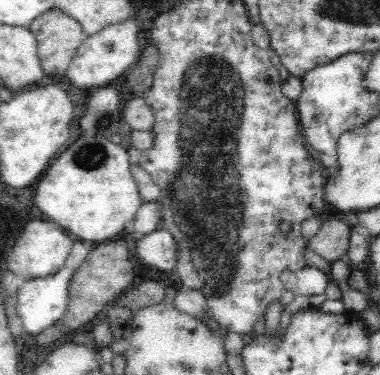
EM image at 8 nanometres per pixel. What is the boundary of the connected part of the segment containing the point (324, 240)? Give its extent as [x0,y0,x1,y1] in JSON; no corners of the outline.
[309,220,350,263]

